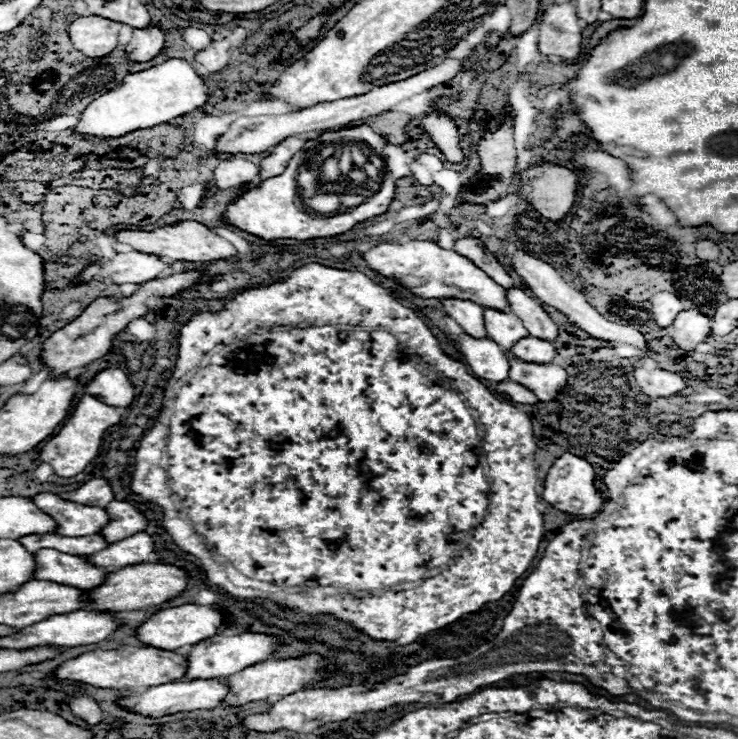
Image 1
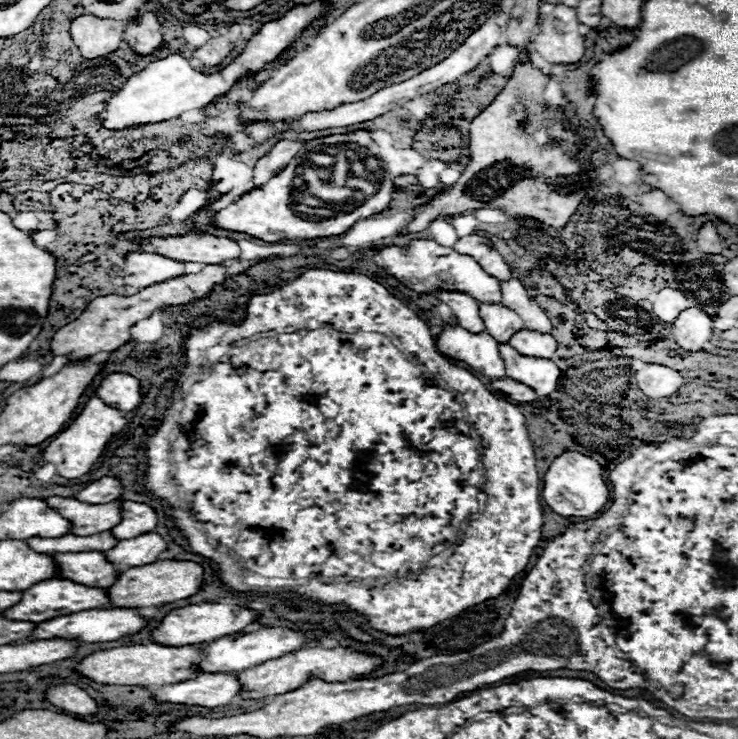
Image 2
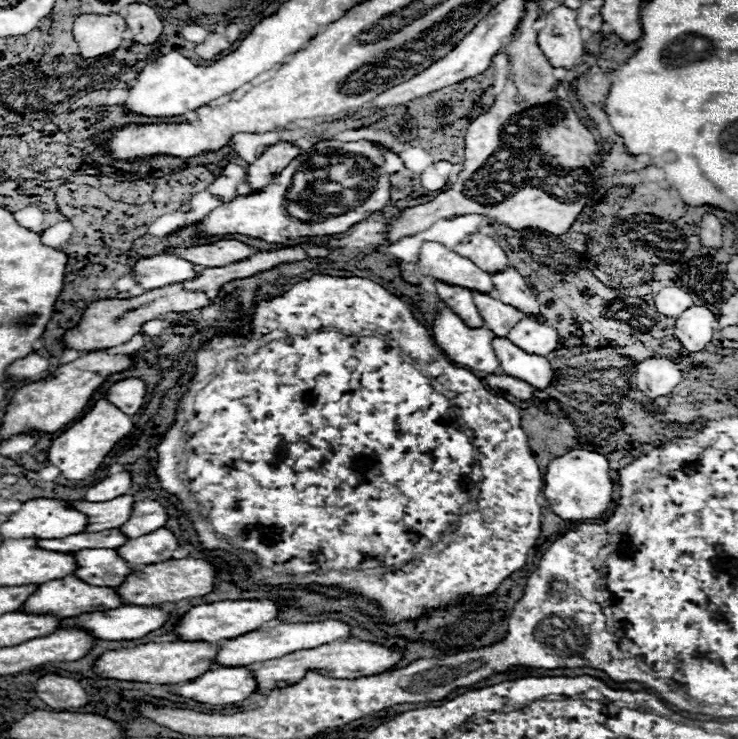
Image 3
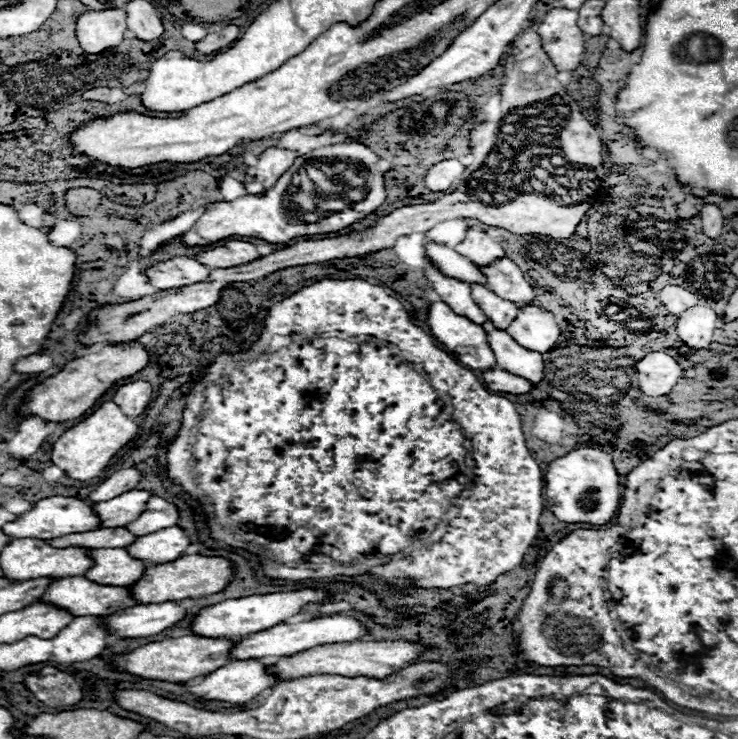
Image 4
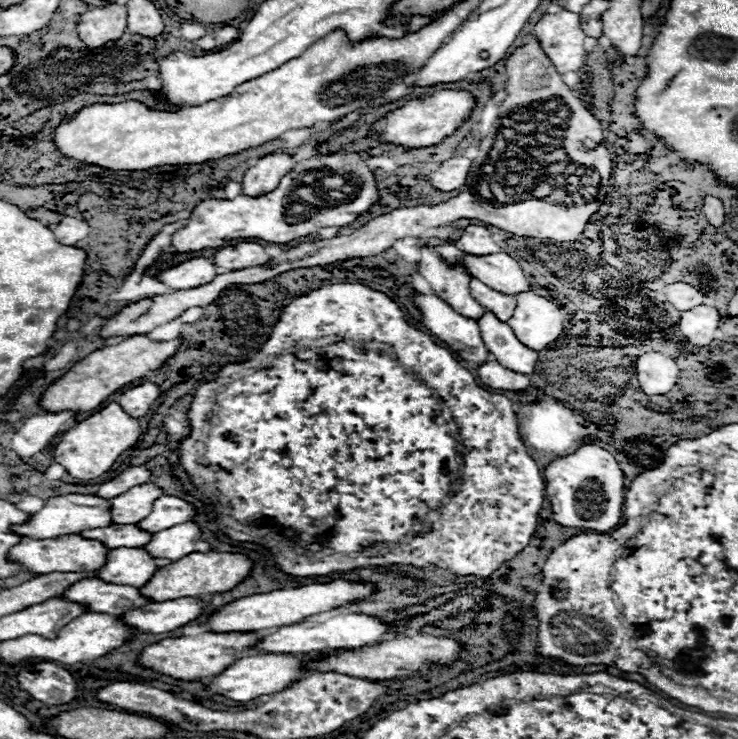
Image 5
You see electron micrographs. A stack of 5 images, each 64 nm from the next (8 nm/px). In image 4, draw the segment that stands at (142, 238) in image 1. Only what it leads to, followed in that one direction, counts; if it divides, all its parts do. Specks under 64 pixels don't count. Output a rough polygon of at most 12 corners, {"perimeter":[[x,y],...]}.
{"perimeter":[[230,240],[200,252],[210,268],[234,268],[262,258],[254,244]]}

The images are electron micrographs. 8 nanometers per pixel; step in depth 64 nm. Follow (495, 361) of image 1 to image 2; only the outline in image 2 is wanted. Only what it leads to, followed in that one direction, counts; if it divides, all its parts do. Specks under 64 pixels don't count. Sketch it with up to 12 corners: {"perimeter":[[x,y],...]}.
{"perimeter":[[444,326],[438,348],[488,378],[506,376],[498,342]]}

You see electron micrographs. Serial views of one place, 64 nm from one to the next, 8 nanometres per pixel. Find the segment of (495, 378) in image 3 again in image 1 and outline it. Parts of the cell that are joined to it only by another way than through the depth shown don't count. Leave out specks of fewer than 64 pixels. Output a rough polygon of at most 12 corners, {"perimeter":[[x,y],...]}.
{"perimeter":[[512,380],[498,382],[496,390],[512,402],[536,404],[532,390]]}

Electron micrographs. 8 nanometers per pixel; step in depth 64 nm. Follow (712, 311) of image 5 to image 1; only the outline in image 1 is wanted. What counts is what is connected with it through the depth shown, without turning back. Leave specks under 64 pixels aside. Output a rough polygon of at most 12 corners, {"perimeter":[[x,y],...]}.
{"perimeter":[[682,310],[670,328],[690,352],[710,336],[710,318]]}

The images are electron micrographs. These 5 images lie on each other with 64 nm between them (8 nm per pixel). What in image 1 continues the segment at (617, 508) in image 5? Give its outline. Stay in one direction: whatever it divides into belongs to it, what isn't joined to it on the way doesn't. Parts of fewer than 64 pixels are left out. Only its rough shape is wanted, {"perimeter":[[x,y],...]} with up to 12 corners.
{"perimeter":[[570,452],[554,460],[542,498],[592,516],[604,498],[594,466]]}

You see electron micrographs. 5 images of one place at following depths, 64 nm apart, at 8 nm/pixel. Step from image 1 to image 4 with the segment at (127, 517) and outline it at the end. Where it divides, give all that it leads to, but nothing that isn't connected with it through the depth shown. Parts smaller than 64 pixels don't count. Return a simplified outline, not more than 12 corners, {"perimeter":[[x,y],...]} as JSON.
{"perimeter":[[152,496],[146,512],[130,522],[136,536],[170,528],[180,520],[176,504]]}

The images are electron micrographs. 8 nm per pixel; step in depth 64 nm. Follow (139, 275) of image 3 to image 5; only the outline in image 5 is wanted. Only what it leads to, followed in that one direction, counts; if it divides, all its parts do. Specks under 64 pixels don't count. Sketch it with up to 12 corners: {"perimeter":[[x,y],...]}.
{"perimeter":[[208,258],[176,264],[156,278],[178,290],[198,288],[220,268]]}

